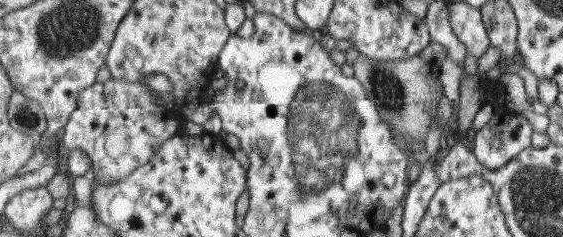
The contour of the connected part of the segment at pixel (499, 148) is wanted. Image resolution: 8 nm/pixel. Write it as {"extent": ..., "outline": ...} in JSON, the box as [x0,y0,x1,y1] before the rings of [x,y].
{"extent":[472,110,533,170],"outline":[[[502,110],[495,112],[493,118],[476,133],[472,152],[484,170],[497,170],[519,157],[524,150],[532,148],[533,136],[533,126],[527,118],[511,110]]]}

